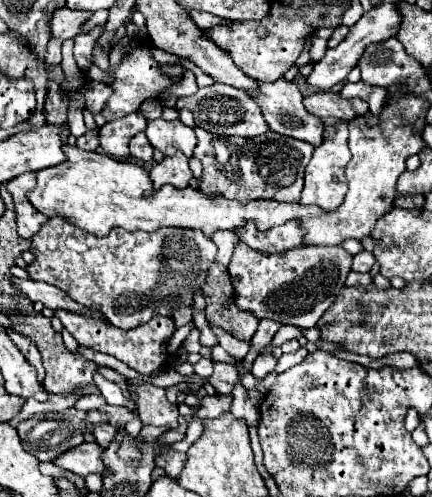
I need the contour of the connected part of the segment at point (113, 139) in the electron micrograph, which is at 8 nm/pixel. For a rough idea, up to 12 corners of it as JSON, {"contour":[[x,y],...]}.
{"contour":[[140,111],[100,129],[100,147],[128,157],[128,141],[146,131]]}

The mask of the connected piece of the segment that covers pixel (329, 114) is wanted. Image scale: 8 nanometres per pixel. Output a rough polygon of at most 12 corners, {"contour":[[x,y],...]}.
{"contour":[[316,93],[306,109],[324,121],[324,137],[336,121],[350,121],[368,111],[364,99],[340,93]]}

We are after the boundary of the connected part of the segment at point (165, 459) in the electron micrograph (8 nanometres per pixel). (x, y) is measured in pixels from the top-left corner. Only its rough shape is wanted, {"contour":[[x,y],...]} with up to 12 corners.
{"contour":[[162,451],[156,459],[168,477],[178,481],[186,453]]}

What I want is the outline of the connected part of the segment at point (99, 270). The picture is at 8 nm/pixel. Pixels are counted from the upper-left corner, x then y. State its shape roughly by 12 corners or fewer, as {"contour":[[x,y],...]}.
{"contour":[[52,217],[32,281],[118,329],[192,305],[202,231],[90,235]]}

